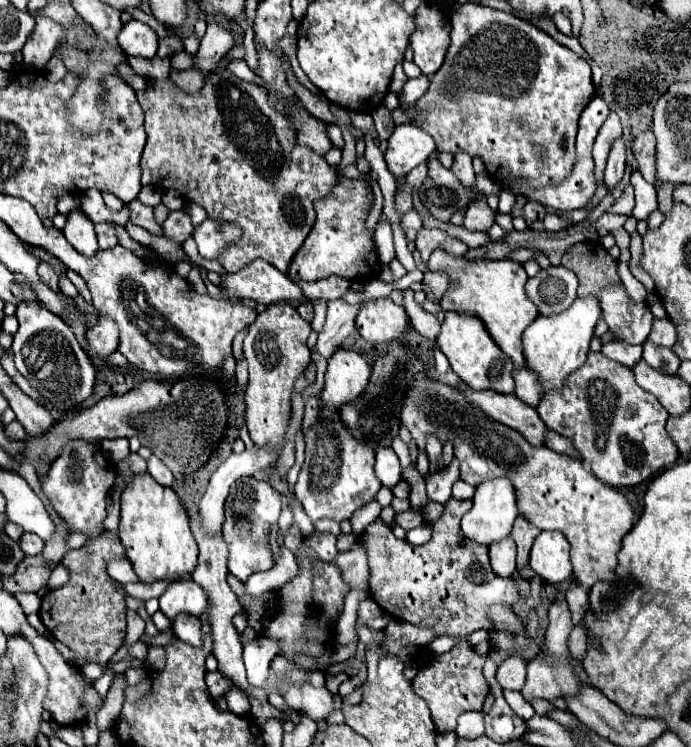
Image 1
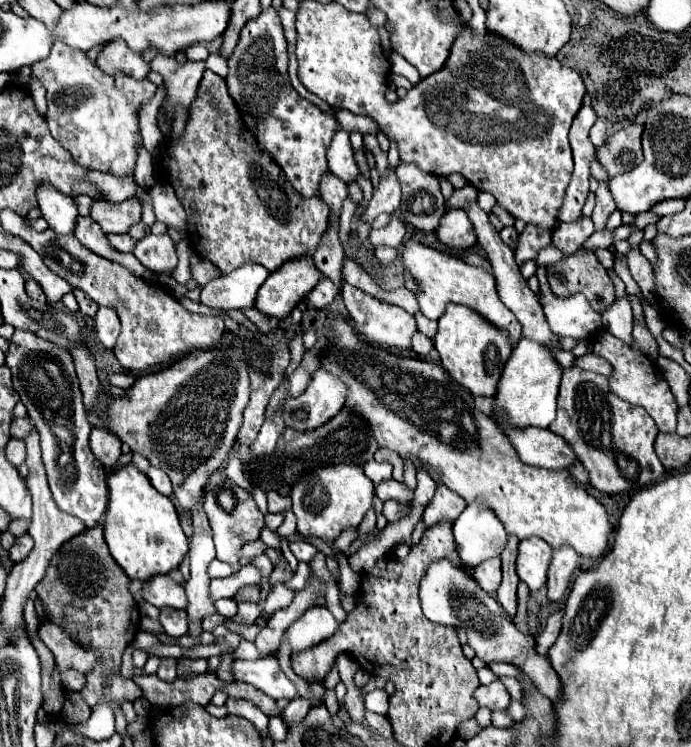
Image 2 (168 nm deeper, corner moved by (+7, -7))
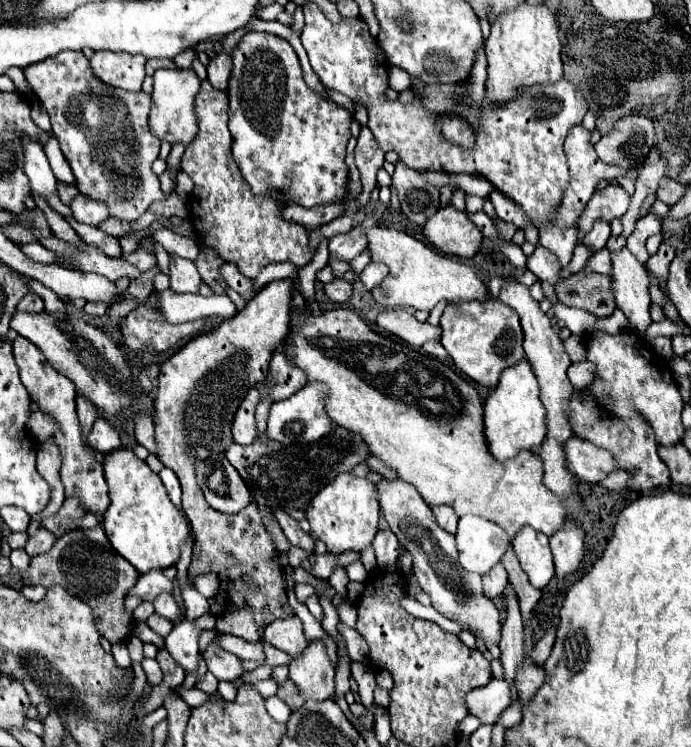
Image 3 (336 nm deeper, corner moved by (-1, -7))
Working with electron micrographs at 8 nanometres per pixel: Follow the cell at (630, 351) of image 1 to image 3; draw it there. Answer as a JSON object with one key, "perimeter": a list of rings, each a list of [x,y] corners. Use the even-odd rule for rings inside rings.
{"perimeter":[[[572,363],[568,369],[568,379],[574,387],[586,387],[594,381],[594,363]]]}

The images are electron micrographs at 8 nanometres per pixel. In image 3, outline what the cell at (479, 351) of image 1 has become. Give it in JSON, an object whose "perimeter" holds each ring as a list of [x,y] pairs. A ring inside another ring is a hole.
{"perimeter":[[[492,299],[492,303],[480,301],[470,301],[462,305],[450,303],[442,313],[440,327],[442,327],[440,341],[444,349],[450,353],[454,365],[478,385],[494,389],[498,385],[502,369],[516,365],[518,361],[524,359],[520,319],[514,309],[510,309],[498,299],[496,301]]]}

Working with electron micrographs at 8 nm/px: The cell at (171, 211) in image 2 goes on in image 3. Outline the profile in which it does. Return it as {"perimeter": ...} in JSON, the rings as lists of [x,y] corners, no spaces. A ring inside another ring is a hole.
{"perimeter":[[[62,51],[40,63],[34,63],[32,67],[26,67],[24,73],[32,91],[48,109],[52,131],[60,141],[60,149],[74,171],[80,193],[104,201],[110,207],[110,215],[124,221],[136,221],[154,201],[166,201],[166,193],[160,189],[160,181],[152,173],[152,163],[158,159],[160,151],[160,139],[156,139],[156,135],[152,135],[148,129],[152,95],[144,91],[120,91],[116,87],[100,83],[100,79],[92,75],[92,67],[88,65],[84,53],[76,51]]]}

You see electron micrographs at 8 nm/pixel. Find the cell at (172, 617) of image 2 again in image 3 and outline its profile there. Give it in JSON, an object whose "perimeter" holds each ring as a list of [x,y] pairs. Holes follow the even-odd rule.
{"perimeter":[[[162,593],[158,595],[158,599],[154,601],[154,607],[156,607],[156,613],[170,619],[170,621],[178,621],[182,619],[182,609],[178,607],[178,603],[174,601],[174,597],[170,593]]]}

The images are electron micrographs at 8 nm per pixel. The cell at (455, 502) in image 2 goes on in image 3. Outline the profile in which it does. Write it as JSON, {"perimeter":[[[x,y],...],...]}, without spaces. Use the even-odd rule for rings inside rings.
{"perimeter":[[[436,505],[436,507],[432,507],[432,513],[434,513],[436,523],[438,523],[444,531],[448,531],[448,533],[452,533],[452,535],[456,533],[458,515],[456,515],[454,507],[450,507],[450,505]]]}

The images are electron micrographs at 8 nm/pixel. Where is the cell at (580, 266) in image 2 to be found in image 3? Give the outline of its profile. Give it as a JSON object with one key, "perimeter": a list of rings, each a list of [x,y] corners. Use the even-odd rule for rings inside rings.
{"perimeter":[[[582,271],[556,285],[558,299],[568,307],[580,307],[598,317],[610,317],[616,309],[612,279],[608,275]]]}

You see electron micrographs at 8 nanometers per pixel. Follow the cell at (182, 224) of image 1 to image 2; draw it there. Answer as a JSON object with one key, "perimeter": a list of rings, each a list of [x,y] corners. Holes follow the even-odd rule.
{"perimeter":[[[150,233],[140,239],[132,251],[132,255],[150,271],[154,273],[172,273],[176,269],[176,251],[174,241],[168,233],[164,235],[152,235]],[[150,243],[154,247],[150,247]]]}

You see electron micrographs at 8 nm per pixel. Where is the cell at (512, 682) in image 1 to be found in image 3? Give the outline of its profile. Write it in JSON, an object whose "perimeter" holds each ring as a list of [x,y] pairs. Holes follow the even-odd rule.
{"perimeter":[[[492,679],[488,685],[472,689],[466,695],[466,705],[482,723],[494,725],[500,713],[512,705],[512,691],[502,679]]]}

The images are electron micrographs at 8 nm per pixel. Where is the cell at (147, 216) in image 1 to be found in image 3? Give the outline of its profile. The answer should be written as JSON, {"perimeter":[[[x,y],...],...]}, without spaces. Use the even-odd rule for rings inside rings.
{"perimeter":[[[78,195],[78,197],[72,201],[70,209],[72,209],[76,221],[86,223],[86,225],[92,225],[92,227],[98,227],[100,223],[104,223],[104,219],[110,217],[106,203],[88,199],[86,195]]]}

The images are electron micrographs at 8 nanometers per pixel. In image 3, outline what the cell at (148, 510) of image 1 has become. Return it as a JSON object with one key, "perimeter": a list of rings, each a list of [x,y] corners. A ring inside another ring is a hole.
{"perimeter":[[[118,449],[106,455],[104,475],[110,487],[110,507],[104,515],[102,527],[112,547],[126,561],[130,561],[138,573],[148,573],[150,569],[168,569],[176,565],[180,559],[180,547],[190,535],[190,527],[182,511],[176,509],[168,499],[160,477],[130,449]]]}

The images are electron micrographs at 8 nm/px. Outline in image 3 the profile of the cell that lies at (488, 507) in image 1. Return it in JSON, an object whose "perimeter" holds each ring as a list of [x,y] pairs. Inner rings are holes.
{"perimeter":[[[464,515],[458,521],[456,545],[460,551],[460,565],[466,571],[484,575],[502,559],[504,551],[512,547],[512,539],[502,527],[488,519]]]}

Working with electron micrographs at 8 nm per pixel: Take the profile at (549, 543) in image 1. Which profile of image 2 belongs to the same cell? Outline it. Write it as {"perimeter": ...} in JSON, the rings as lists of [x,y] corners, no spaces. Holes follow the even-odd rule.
{"perimeter":[[[528,537],[518,543],[516,571],[518,577],[530,587],[530,591],[538,591],[540,587],[546,585],[550,555],[552,555],[552,547],[544,543],[544,539]]]}

